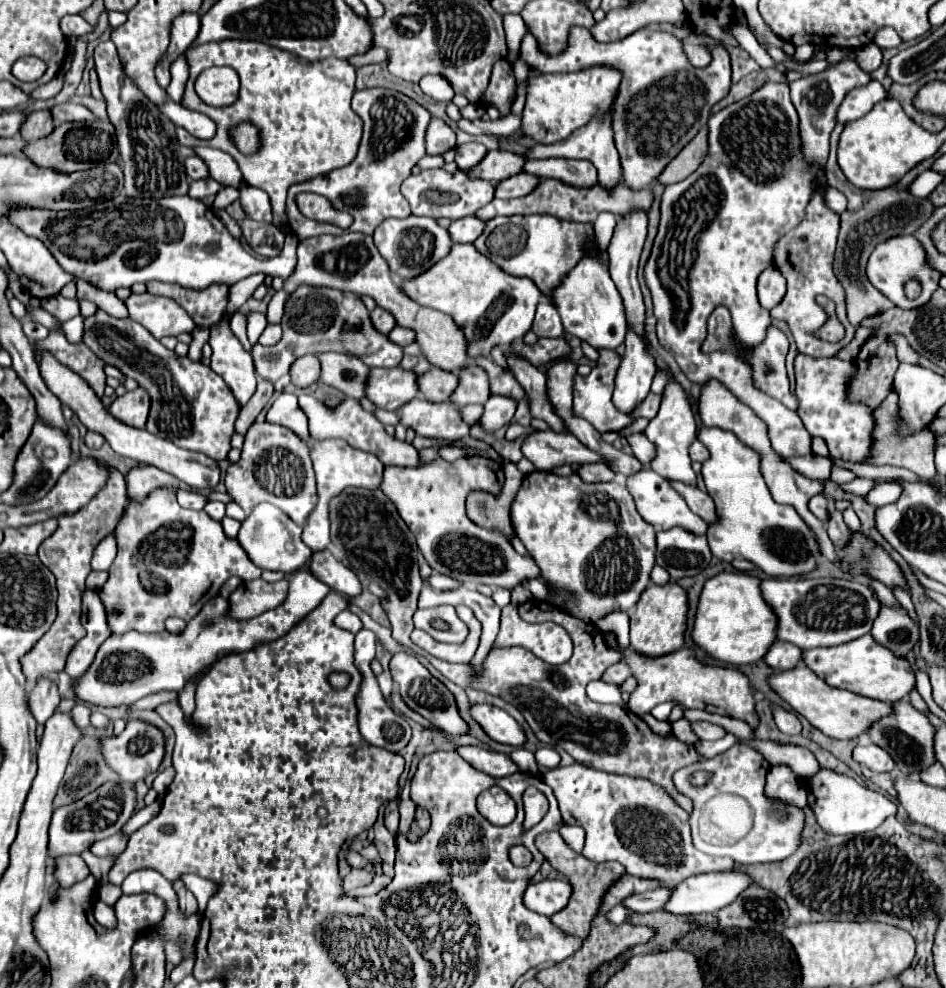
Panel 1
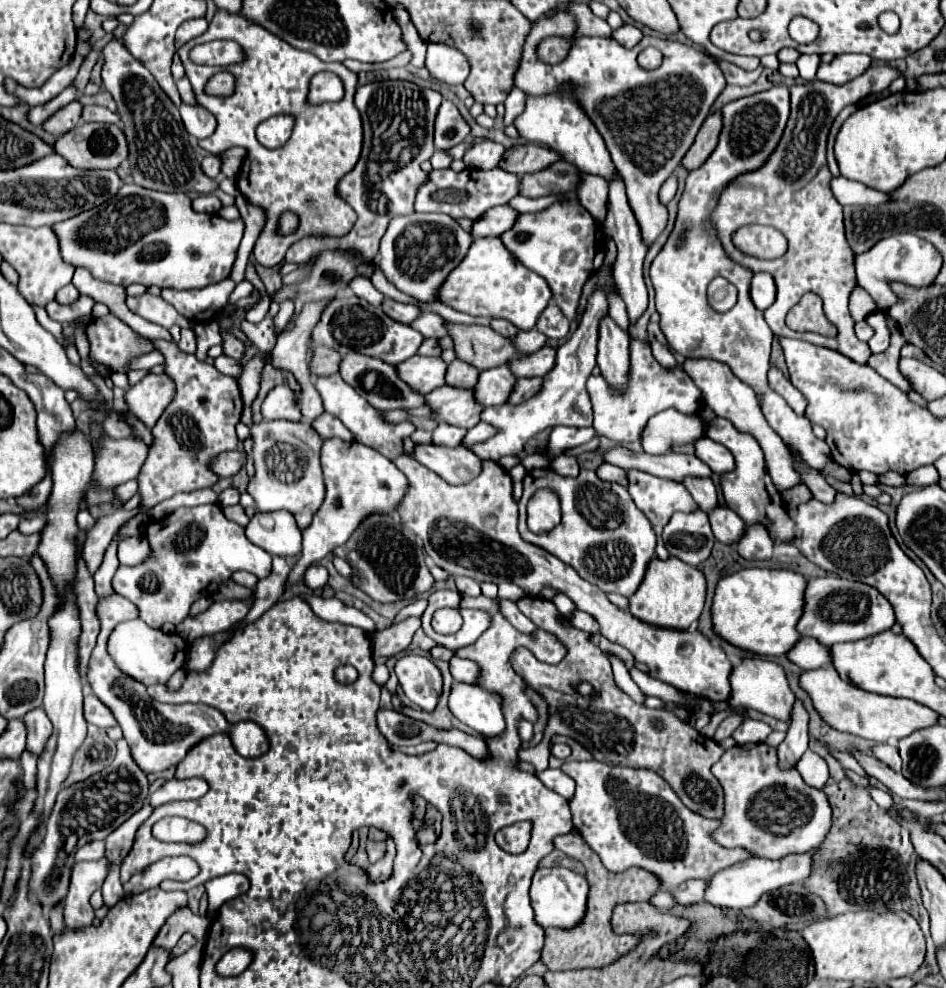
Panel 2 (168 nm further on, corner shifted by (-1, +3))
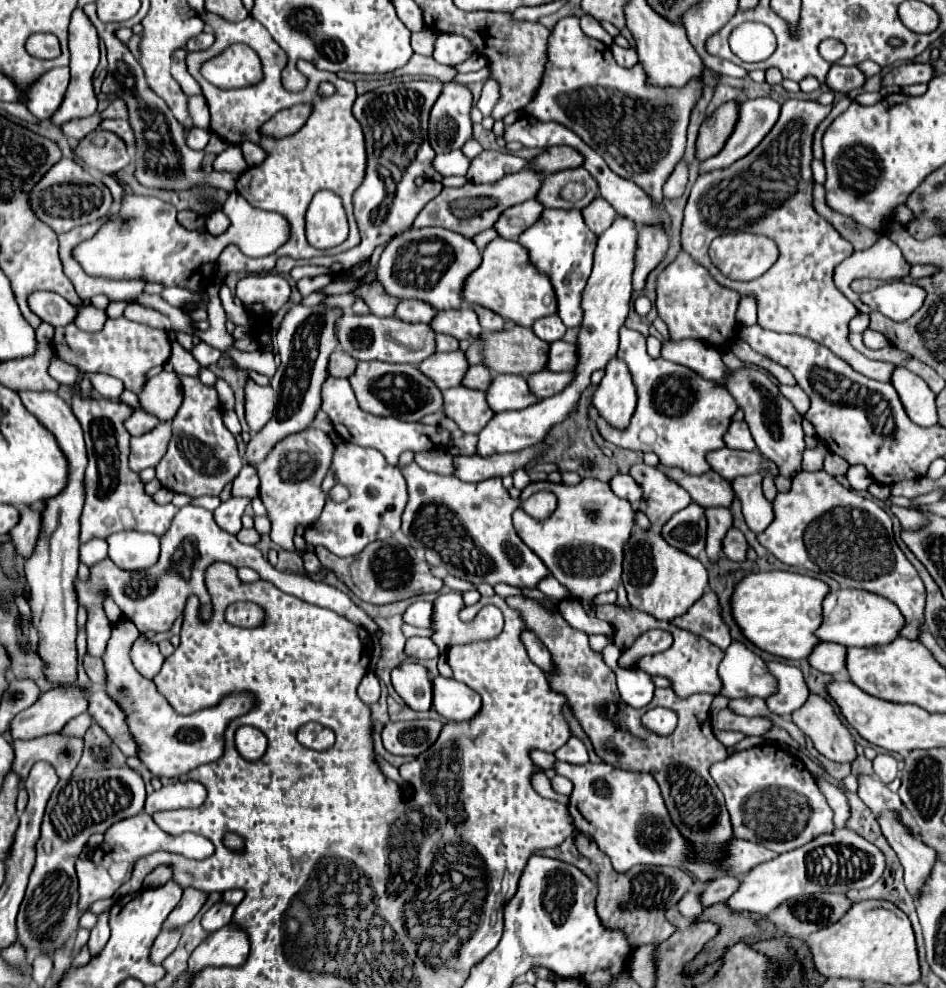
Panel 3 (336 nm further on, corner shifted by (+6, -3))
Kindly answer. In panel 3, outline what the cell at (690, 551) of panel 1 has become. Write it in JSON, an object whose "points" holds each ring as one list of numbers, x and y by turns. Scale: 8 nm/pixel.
{"points":[[689,503,683,511,675,513,661,531,667,543,697,557,705,549,705,507,699,503]]}

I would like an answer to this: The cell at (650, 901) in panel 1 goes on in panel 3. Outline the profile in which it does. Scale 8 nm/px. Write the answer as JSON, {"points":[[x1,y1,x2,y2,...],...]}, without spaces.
{"points":[[731,875,731,877,719,877,711,883,699,883,697,885,701,887,703,891,703,905,709,907,709,905,715,905,715,903,723,903,727,901,737,889,739,889,739,879,743,875]]}

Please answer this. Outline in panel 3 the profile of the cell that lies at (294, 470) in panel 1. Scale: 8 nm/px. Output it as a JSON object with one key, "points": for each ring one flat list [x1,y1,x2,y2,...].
{"points":[[309,427,277,443,275,449,267,455,267,459,257,465,261,479,259,497,269,511,269,519,273,525,271,539,281,549,297,551,293,543,295,527,297,525,307,527,315,523,315,519,319,519,325,505,325,493,321,493,321,481,325,479,331,467,333,453,335,453,335,443,331,441,331,437,319,429]]}

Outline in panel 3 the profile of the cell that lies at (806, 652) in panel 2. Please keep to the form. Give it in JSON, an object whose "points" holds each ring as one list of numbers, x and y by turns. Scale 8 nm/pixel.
{"points":[[819,643,809,655,809,663,821,673,841,673,845,671,845,657,847,657,847,649,843,645]]}

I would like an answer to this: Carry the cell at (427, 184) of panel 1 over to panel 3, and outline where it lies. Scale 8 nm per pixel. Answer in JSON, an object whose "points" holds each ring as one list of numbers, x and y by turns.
{"points":[[523,169,519,173,511,173,505,175,501,181,491,183,491,185,475,185,475,183,467,183,459,189,455,187,445,187,415,219,413,227,443,227,443,229,451,229,451,231,459,231,459,235,473,239,479,231,491,229,495,225,495,221,499,219,499,215,513,207,519,205,527,199,535,199,535,195,539,193,539,187,543,183,543,175,535,169]]}

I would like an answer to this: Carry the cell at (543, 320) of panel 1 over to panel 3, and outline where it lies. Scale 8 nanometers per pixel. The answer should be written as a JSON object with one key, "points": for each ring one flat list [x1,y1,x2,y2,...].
{"points":[[547,315,547,317,537,319,531,329,533,329,533,333,537,337,541,337,547,343,553,343,553,341,563,339,563,335,567,331,567,327,563,325,563,321,557,315]]}

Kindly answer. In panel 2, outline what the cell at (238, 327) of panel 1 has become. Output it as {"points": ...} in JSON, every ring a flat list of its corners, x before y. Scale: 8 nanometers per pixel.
{"points":[[246,319,240,321,240,331,260,349,260,351,272,351,276,345,274,335,274,323,272,319,262,319,260,323,250,323]]}

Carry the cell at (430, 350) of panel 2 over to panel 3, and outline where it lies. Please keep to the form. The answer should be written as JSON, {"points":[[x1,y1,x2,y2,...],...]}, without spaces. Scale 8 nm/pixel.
{"points":[[439,333,437,335,437,351,453,351,453,349,459,349,459,341,451,335]]}

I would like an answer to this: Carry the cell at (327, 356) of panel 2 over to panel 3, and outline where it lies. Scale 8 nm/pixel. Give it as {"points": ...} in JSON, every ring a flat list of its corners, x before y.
{"points":[[335,351,331,355,329,373,333,377,349,377,351,373,355,373,355,367,357,367,357,359,351,359,351,355,347,355,345,351]]}

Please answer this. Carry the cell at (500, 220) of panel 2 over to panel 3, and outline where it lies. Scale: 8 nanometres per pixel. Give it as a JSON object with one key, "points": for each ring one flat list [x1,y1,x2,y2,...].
{"points":[[537,199,525,201,521,205,509,207,501,217,499,223,495,223,495,231,503,237,503,239,517,239,527,227,531,227,541,211,543,211,543,203,539,203]]}

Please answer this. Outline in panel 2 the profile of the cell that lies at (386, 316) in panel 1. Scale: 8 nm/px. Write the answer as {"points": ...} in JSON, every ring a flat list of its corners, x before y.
{"points":[[384,299,382,301,382,311,392,317,394,321,402,321,404,325,412,323,418,315,420,315,420,309,416,305,406,305,406,303,398,303,394,299]]}

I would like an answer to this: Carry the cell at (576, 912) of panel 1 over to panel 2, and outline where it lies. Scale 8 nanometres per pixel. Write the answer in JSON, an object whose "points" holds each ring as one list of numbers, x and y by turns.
{"points":[[572,833,568,835,558,835,554,839,554,847,560,849,562,853,578,859,586,873,584,877,588,879,590,891,588,891,588,903,586,903,586,917,574,927,574,929,546,929,546,943,542,949,542,961,550,971,566,971,566,969,598,969,604,965,610,965,616,961,620,955,624,955,628,949,632,949,638,943,638,937,632,935,614,935,610,927,610,915,612,909,620,903,630,903,630,901,648,901,650,895,658,891,658,879,638,867,626,869,622,873,612,873,604,869,600,863,598,855,582,841,582,837,574,837]]}

